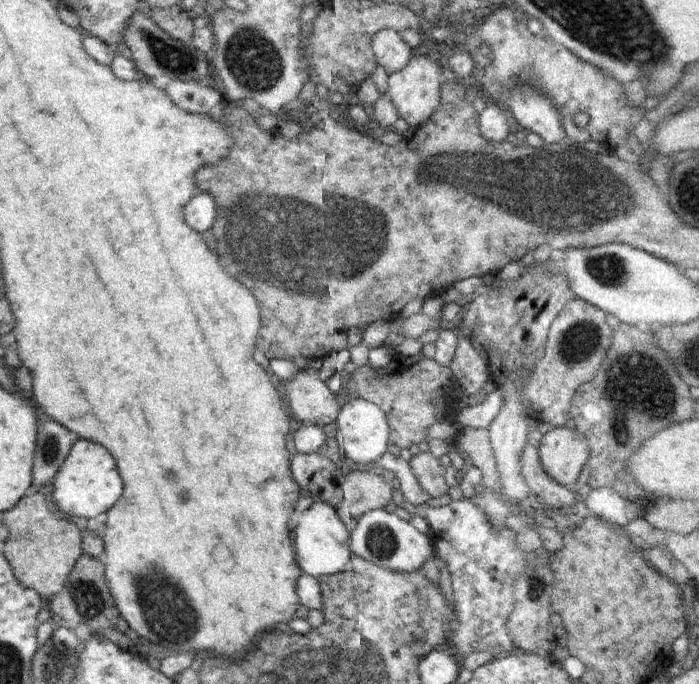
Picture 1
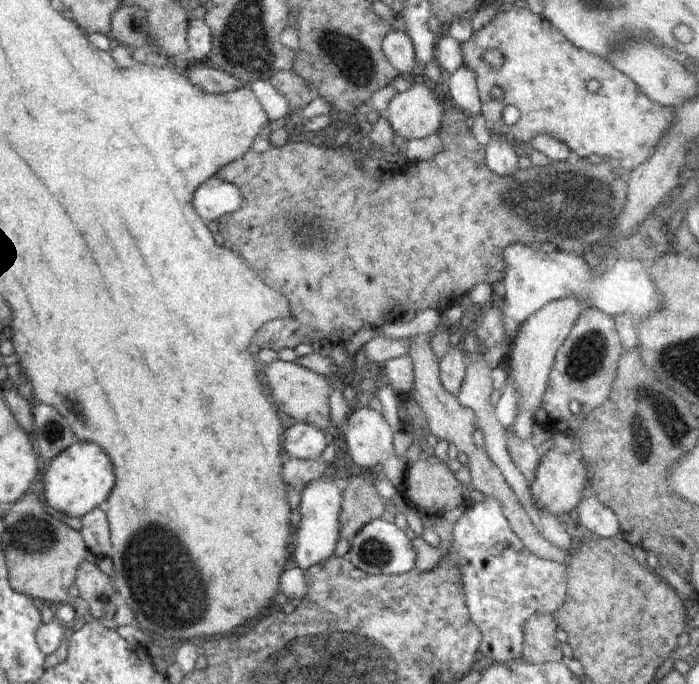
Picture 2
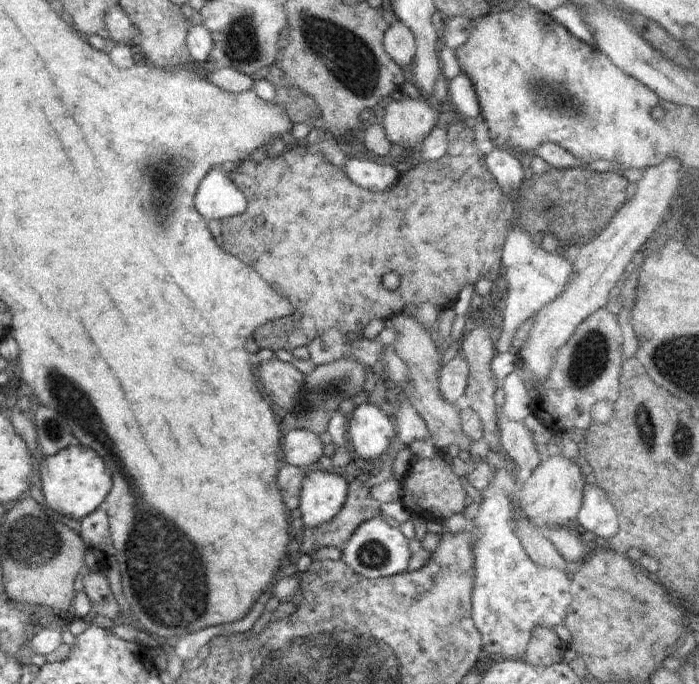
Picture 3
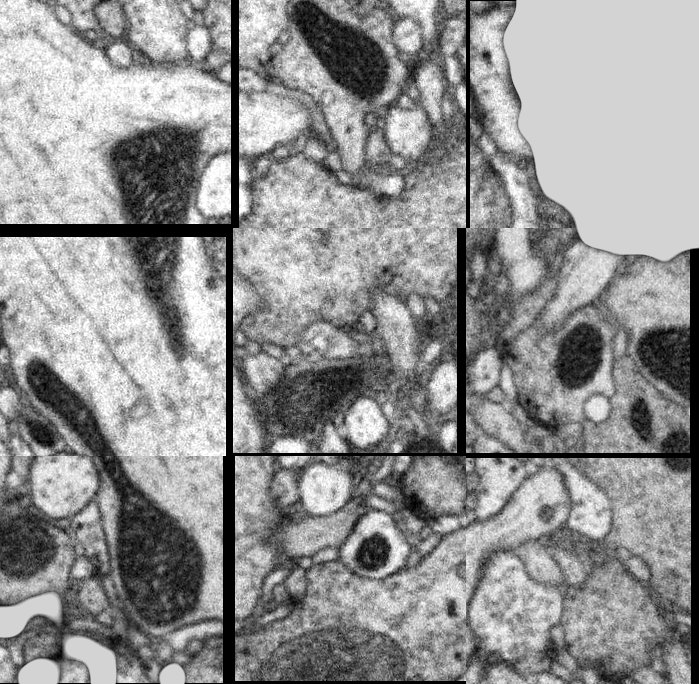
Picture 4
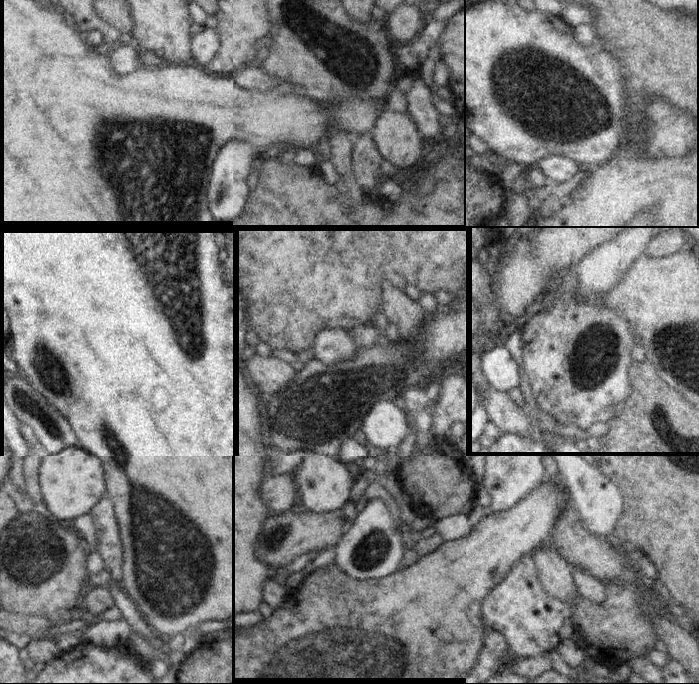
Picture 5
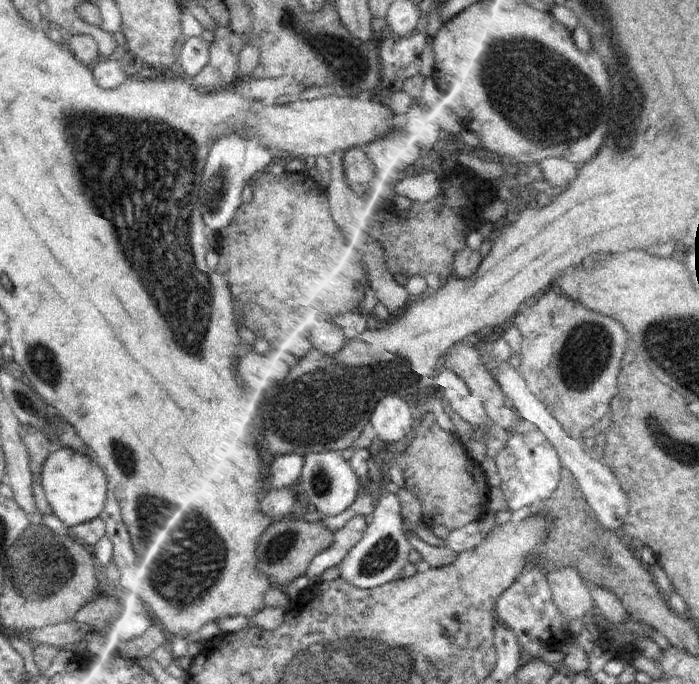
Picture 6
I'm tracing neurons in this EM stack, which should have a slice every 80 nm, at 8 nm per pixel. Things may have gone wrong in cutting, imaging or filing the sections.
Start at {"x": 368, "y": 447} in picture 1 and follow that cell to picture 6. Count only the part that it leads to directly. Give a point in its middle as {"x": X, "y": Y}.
{"x": 392, "y": 418}

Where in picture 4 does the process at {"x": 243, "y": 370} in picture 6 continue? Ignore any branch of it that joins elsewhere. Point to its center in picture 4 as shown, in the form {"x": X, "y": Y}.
{"x": 263, "y": 372}

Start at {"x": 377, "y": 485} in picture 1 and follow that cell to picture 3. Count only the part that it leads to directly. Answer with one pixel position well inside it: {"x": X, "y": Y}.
{"x": 360, "y": 505}

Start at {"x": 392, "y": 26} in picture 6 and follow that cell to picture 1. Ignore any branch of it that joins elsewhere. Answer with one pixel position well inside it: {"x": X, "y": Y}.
{"x": 393, "y": 54}

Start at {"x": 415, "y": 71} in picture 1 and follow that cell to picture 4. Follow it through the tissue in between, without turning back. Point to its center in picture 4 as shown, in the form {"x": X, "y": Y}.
{"x": 408, "y": 133}

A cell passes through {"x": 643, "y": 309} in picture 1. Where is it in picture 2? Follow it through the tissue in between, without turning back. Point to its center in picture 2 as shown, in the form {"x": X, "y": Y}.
{"x": 533, "y": 279}

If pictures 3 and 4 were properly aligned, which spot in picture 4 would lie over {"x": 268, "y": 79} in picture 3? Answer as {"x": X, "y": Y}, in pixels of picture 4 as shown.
{"x": 273, "y": 79}

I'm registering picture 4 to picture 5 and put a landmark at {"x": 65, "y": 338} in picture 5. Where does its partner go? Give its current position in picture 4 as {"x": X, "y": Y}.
{"x": 53, "y": 341}

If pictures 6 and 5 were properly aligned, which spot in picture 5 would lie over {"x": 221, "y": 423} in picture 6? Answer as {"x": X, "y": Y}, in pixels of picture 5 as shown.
{"x": 221, "y": 422}

